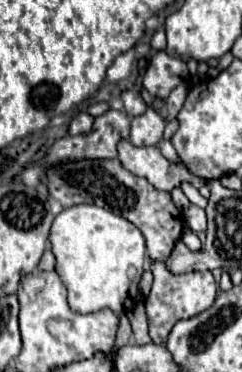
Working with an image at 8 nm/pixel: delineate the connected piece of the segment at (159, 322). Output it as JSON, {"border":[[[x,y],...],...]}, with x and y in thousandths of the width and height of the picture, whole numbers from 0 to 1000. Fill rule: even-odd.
{"border":[[[616,704],[616,726],[632,737],[632,774],[599,806],[607,860],[616,860],[616,903],[640,925],[690,925],[690,898],[740,860],[798,855],[839,833],[872,828],[897,796],[897,758],[864,726],[847,731],[781,731],[781,737],[707,737],[682,704]]]}

